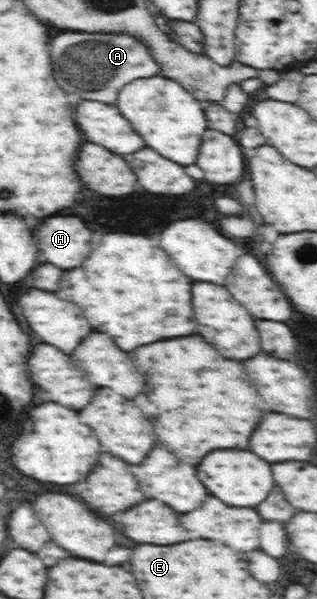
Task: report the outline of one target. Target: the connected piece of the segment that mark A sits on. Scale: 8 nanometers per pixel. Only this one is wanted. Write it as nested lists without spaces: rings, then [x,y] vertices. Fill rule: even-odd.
[[[63,32],[48,44],[52,77],[64,89],[73,106],[80,101],[102,101],[114,105],[124,85],[141,78],[161,75],[160,65],[148,52],[148,47],[129,33]]]

